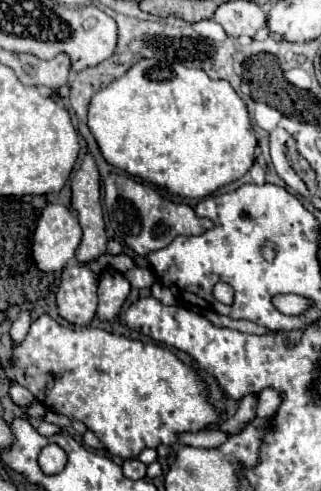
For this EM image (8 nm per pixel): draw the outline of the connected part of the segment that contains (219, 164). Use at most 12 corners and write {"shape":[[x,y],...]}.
{"shape":[[140,60],[96,92],[104,160],[206,198],[260,154],[226,80]]}

